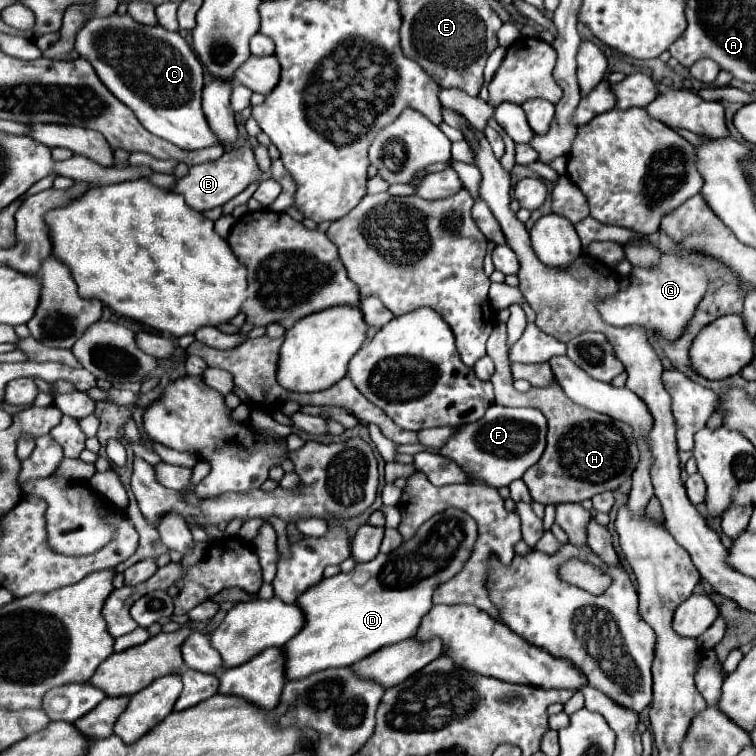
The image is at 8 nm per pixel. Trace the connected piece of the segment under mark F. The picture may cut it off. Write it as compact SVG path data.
M493 404L481 420L459 426L439 452L453 460L469 478L481 480L491 488L501 488L521 478L541 458L545 434L547 420L537 408L507 408Z

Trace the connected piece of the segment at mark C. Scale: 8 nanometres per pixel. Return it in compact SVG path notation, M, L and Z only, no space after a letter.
M129 14L91 16L77 30L75 52L91 62L101 82L135 112L151 134L185 150L217 144L201 110L203 66L179 32L169 32L161 24L139 24Z

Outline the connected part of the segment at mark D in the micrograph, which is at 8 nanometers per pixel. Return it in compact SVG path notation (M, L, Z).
M449 508L441 514L435 514L429 518L411 540L405 540L397 550L383 554L379 552L371 562L355 564L351 572L339 572L337 576L323 578L319 584L311 586L307 592L303 592L297 600L301 610L305 612L305 630L297 634L297 638L289 640L285 644L285 670L289 680L299 680L305 676L311 676L315 672L321 672L325 668L339 668L339 666L351 666L353 662L359 662L361 658L373 654L375 650L395 644L407 638L413 638L417 634L417 628L423 620L423 616L431 610L433 602L433 590L453 578L463 564L467 562L473 546L477 540L477 524L469 514Z

